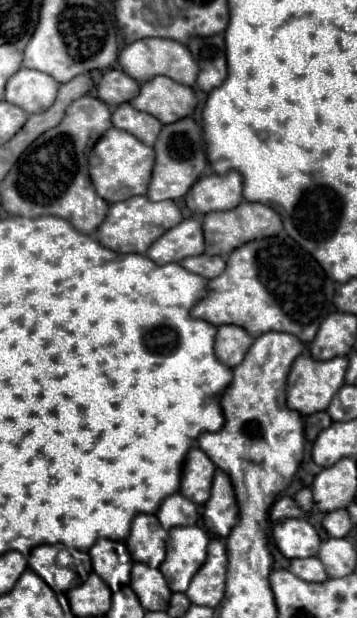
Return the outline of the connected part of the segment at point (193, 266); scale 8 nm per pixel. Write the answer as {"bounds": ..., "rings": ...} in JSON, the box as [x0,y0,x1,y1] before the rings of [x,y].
{"bounds":[182,256,226,280],"rings":[[[192,256],[192,258],[184,258],[182,262],[182,268],[186,268],[188,272],[194,272],[194,274],[200,274],[204,276],[206,280],[210,278],[216,278],[224,272],[224,266],[226,262],[220,258],[220,256]]]}

